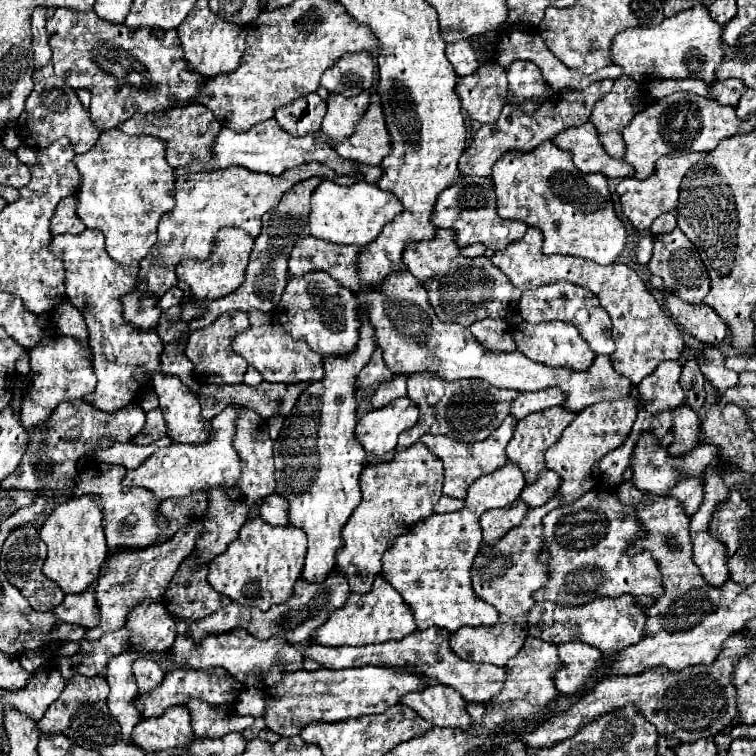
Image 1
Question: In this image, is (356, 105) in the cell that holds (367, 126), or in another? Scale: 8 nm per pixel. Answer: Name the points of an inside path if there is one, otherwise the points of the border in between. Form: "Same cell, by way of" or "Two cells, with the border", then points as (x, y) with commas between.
Two cells, with the border (343, 140), (351, 136), (352, 131), (355, 129), (356, 121), (359, 121), (365, 110), (367, 110), (371, 91)

